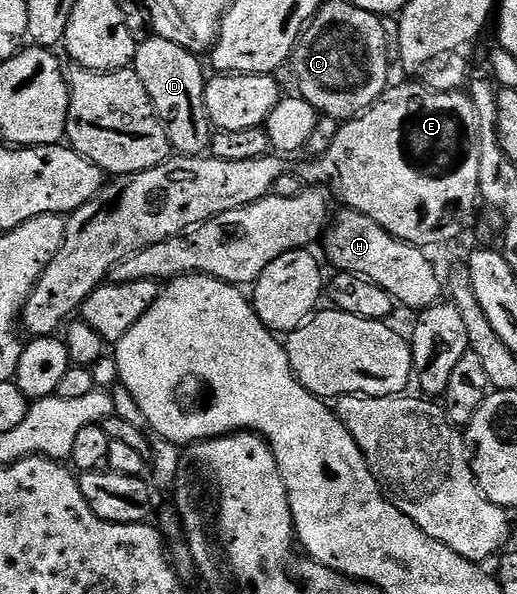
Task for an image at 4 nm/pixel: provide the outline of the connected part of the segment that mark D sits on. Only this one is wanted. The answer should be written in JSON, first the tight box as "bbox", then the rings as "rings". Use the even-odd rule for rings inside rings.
{"bbox":[132,34,212,156],"rings":[[[151,34],[147,40],[141,41],[134,49],[132,70],[144,82],[144,90],[148,90],[148,98],[168,134],[171,149],[179,156],[201,156],[209,149],[212,125],[208,118],[208,110],[204,106],[204,90],[207,73],[202,73],[202,64],[195,53],[184,46],[176,46],[176,42],[168,42],[168,38]]]}

